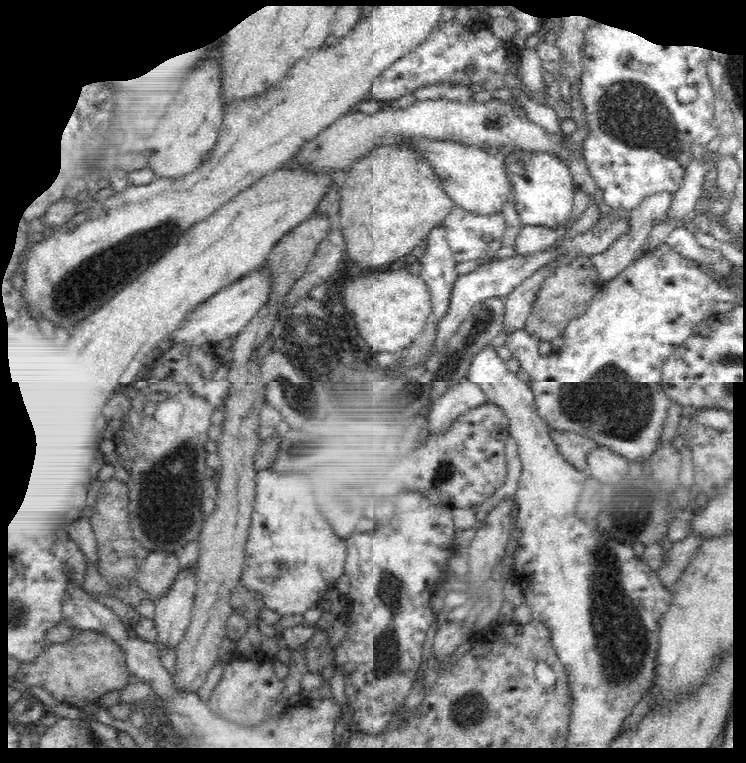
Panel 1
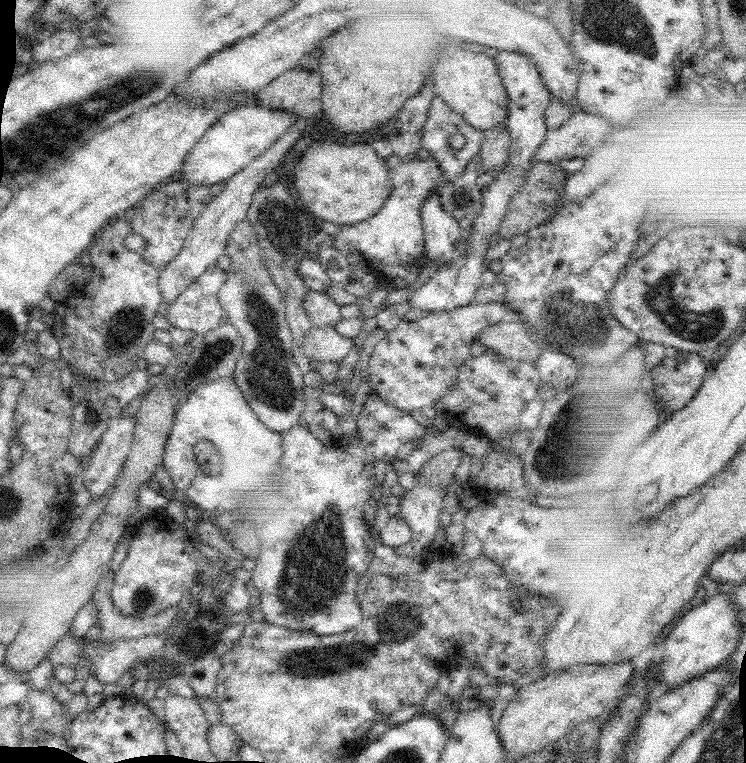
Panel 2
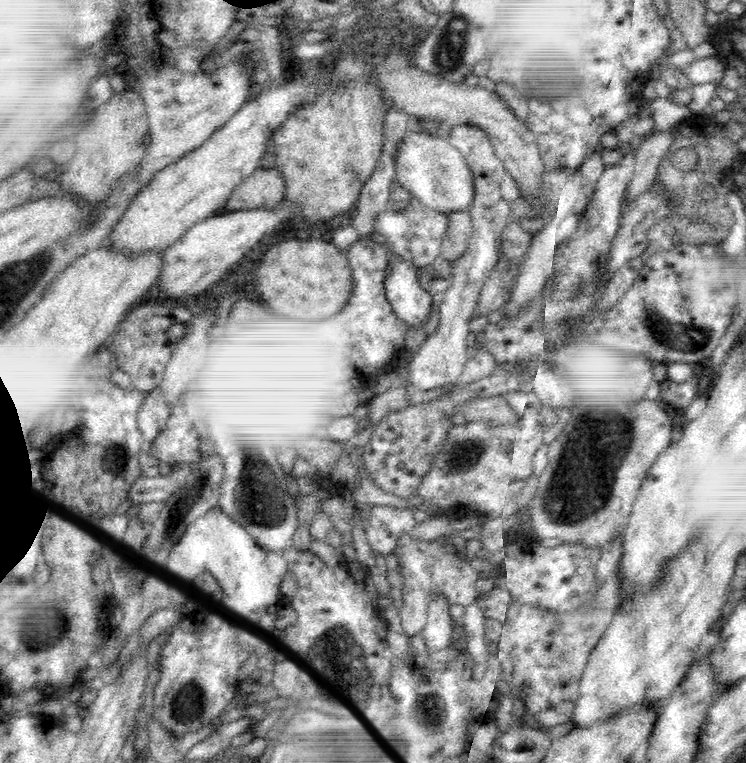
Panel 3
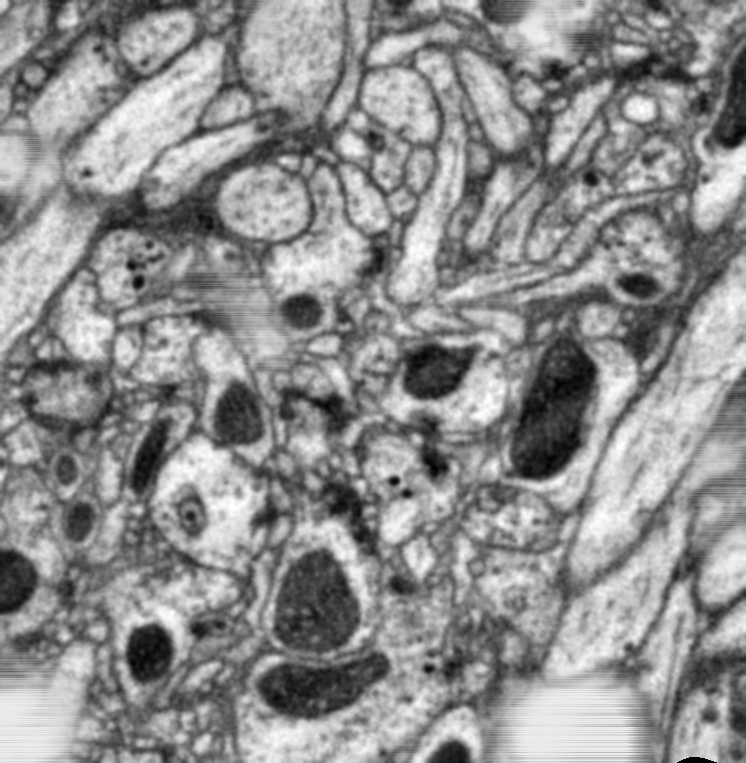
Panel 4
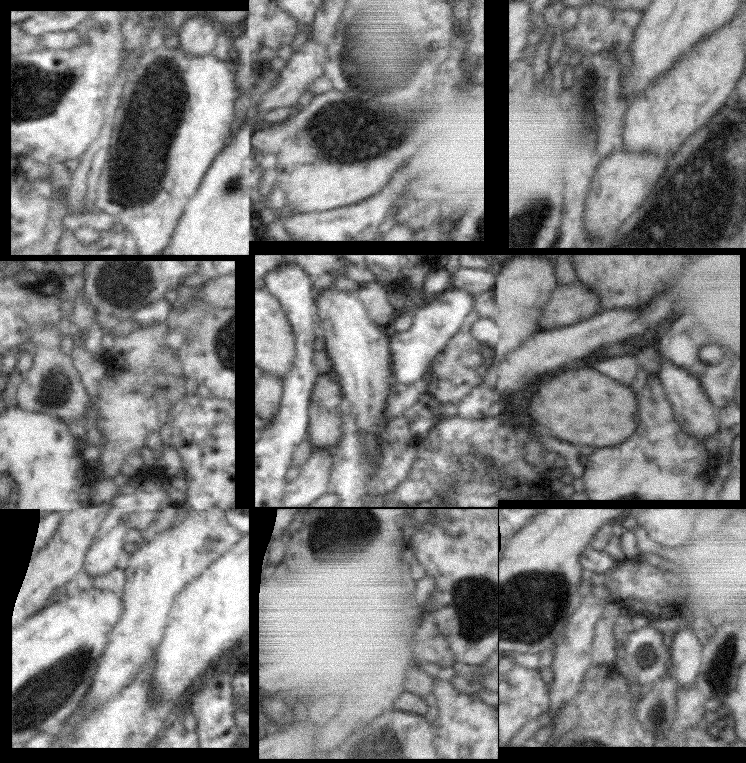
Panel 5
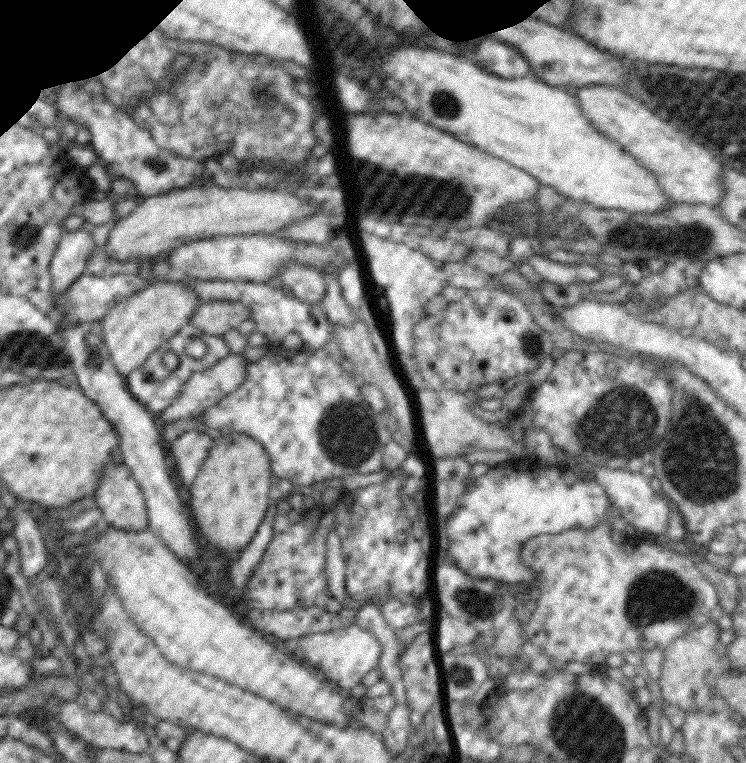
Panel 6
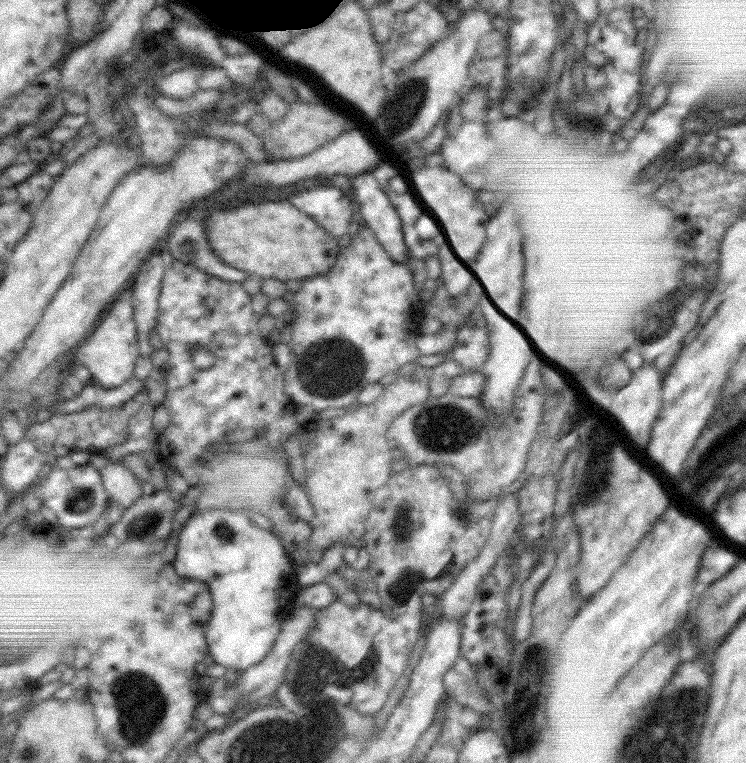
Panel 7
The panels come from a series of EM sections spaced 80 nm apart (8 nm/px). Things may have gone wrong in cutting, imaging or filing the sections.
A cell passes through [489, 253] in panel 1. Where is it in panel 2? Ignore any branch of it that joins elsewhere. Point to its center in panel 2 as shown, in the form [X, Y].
[442, 123]

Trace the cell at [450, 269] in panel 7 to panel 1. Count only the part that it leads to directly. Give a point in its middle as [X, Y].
[532, 241]

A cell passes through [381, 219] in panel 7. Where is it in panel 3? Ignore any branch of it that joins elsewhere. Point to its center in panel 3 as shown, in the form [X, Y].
[411, 304]

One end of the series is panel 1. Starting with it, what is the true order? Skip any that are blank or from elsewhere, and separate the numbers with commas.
1, 2, 3, 4, 5, 6, 7

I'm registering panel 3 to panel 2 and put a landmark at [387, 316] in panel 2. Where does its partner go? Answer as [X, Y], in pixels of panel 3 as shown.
[373, 412]

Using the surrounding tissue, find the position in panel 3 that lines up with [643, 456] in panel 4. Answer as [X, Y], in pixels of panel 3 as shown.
[676, 509]

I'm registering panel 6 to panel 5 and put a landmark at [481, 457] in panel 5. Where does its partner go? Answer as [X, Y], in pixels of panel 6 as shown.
[270, 99]

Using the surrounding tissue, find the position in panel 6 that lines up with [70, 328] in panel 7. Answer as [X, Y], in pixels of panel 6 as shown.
[319, 695]

